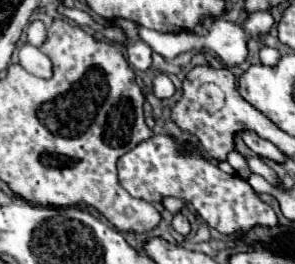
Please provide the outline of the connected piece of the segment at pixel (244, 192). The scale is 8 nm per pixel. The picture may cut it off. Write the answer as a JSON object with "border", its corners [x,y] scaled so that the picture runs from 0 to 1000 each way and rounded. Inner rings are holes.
{"border":[[[519,511],[498,534],[471,542],[458,564],[431,572],[403,602],[397,640],[403,693],[451,746],[492,754],[505,769],[546,761],[553,746],[627,754],[668,792],[688,837],[742,883],[776,890],[803,875],[844,875],[864,852],[939,852],[932,799],[878,754],[878,739],[831,678],[817,678],[810,663],[756,655],[736,625],[688,602],[654,549],[627,549],[620,572],[600,572],[593,534],[566,511]]]}

